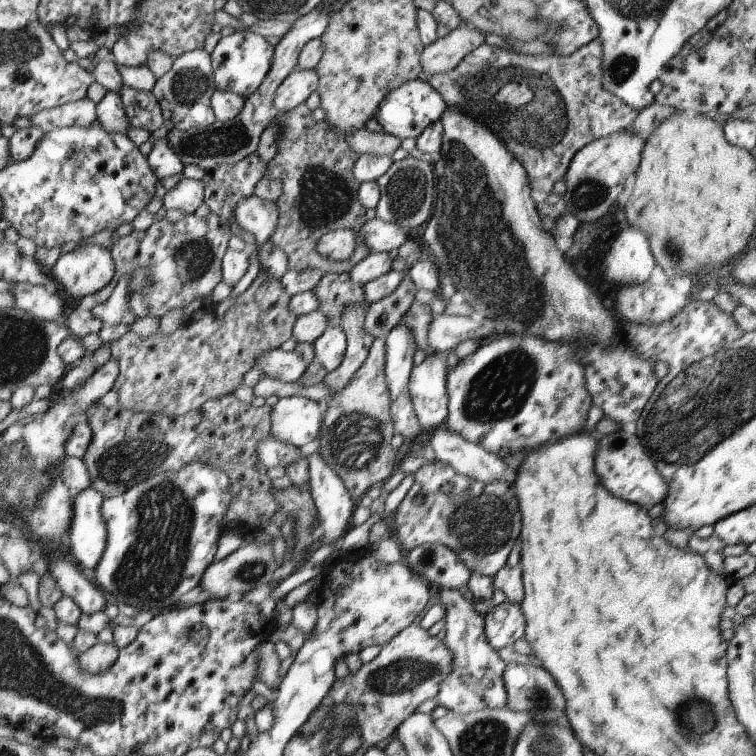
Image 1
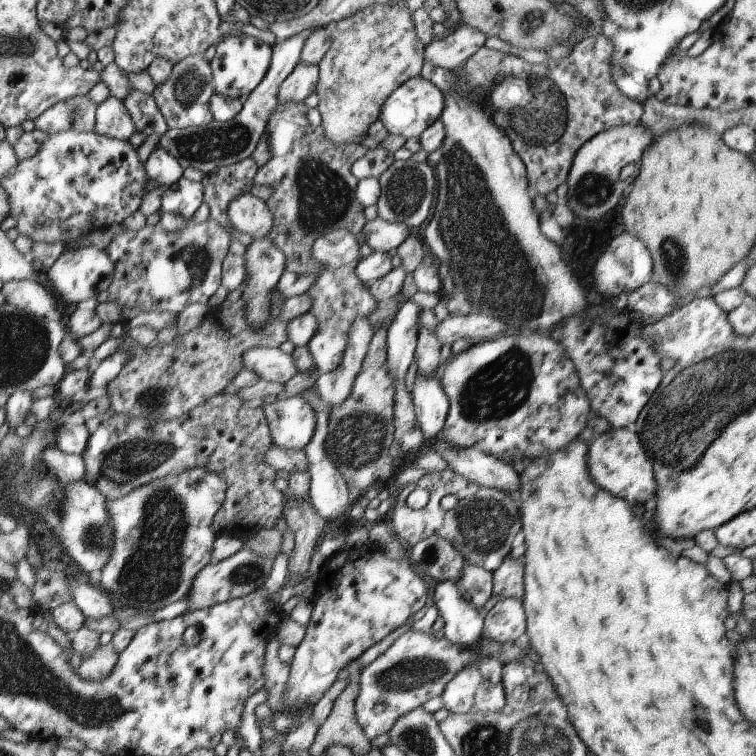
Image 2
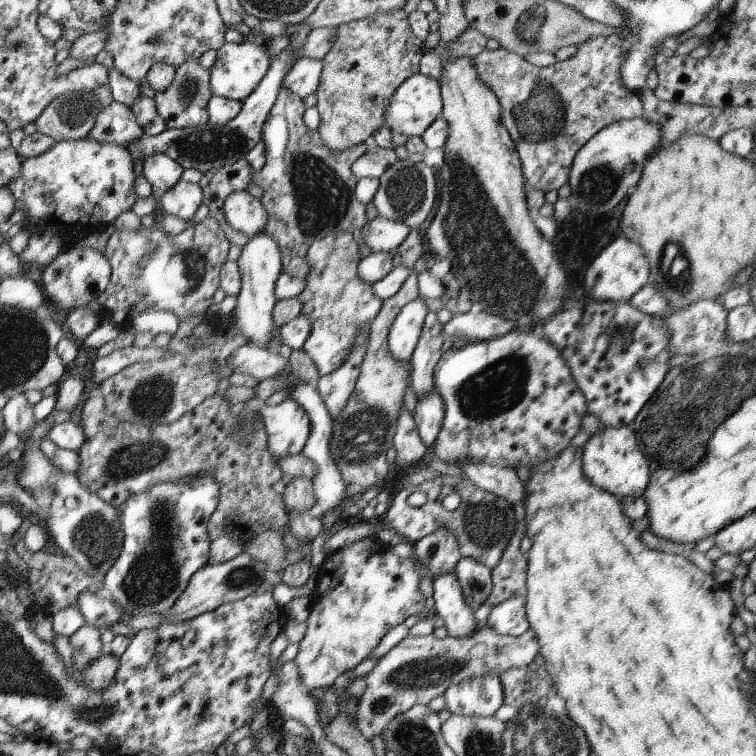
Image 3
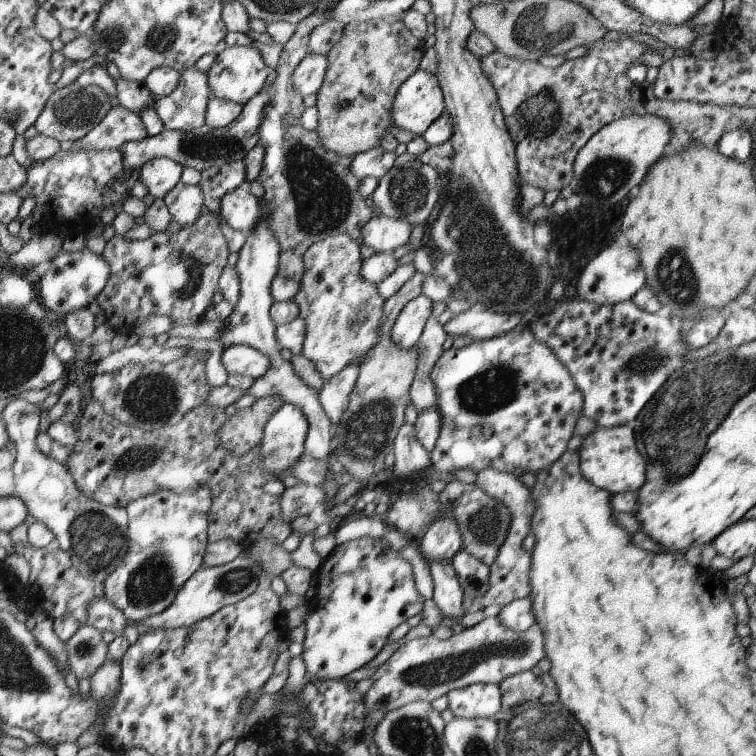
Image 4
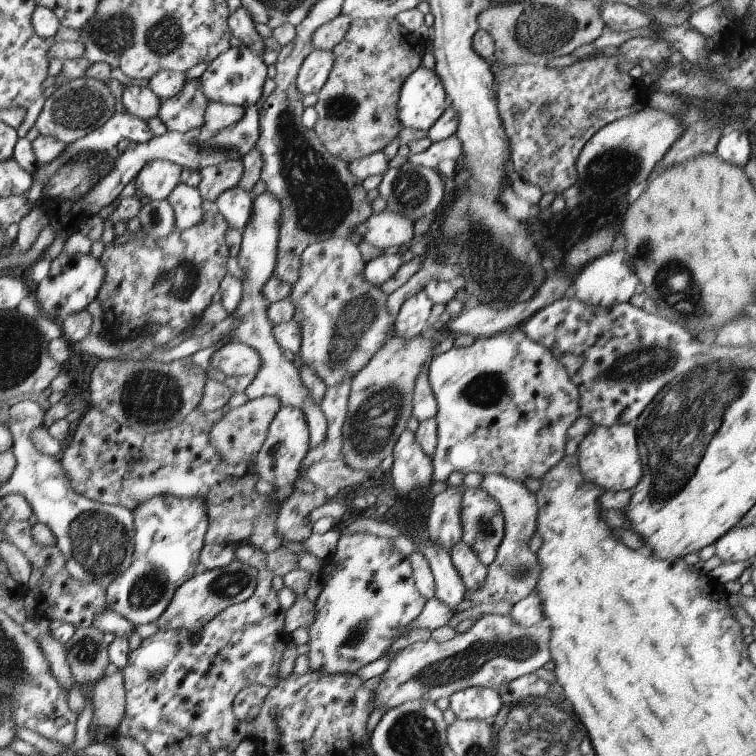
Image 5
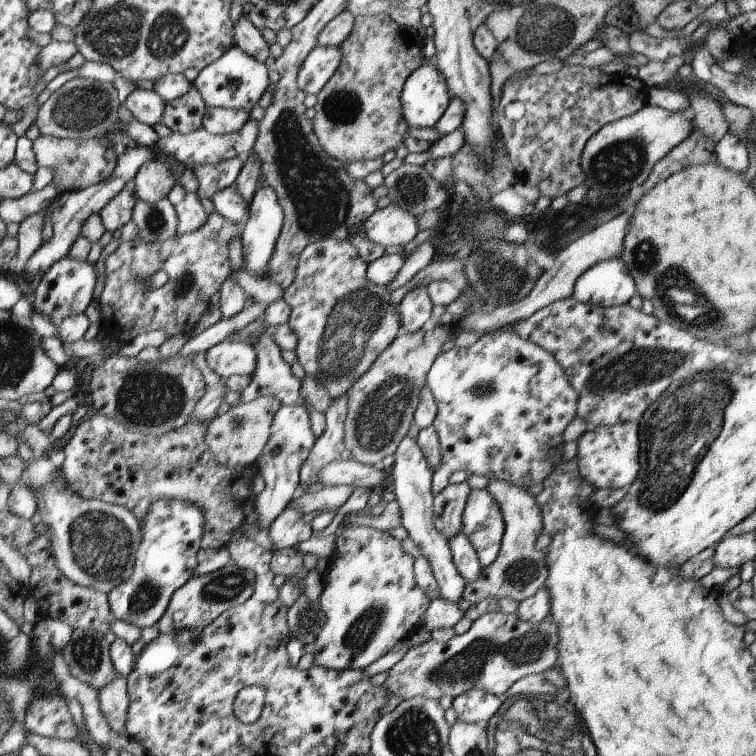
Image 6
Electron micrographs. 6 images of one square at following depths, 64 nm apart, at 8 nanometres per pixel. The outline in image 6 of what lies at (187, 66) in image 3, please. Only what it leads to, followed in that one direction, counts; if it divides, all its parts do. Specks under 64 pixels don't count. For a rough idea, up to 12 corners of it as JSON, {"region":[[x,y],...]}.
{"region":[[191,85],[165,103],[160,122],[186,135],[202,126],[206,107]]}

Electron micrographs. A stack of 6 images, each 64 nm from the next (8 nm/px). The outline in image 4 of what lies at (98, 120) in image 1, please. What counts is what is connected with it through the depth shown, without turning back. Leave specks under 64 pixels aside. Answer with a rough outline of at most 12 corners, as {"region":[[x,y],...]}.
{"region":[[113,106],[71,150],[113,150],[148,134],[139,116]]}

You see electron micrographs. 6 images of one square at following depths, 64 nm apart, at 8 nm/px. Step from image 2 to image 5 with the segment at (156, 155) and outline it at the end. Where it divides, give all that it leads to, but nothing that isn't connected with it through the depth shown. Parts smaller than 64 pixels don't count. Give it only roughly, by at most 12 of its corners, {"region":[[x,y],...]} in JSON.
{"region":[[165,159],[146,162],[134,189],[150,201],[167,198],[182,168]]}

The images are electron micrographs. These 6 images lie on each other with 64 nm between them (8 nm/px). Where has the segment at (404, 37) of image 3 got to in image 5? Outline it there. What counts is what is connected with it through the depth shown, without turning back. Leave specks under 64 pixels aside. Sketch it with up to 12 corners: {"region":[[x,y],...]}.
{"region":[[395,18],[353,19],[314,104],[344,163],[381,152],[425,53]]}

